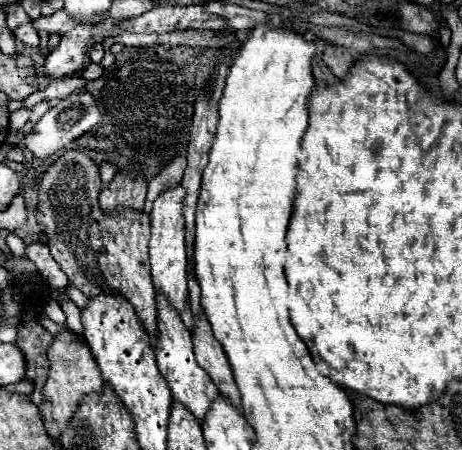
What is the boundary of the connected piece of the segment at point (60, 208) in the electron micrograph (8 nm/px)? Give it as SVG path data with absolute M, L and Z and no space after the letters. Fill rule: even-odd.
M67 150L63 152L45 172L41 184L39 184L39 196L37 196L37 208L35 218L41 226L41 232L49 238L47 244L51 248L51 256L61 266L61 270L67 274L69 284L77 286L85 296L97 296L97 292L103 294L121 294L125 296L137 310L137 316L143 320L145 330L149 332L151 340L155 342L155 322L157 322L157 310L155 310L155 292L149 272L149 216L145 212L133 210L133 208L115 208L113 212L105 212L99 206L99 190L101 190L101 178L99 178L99 166L79 150Z

